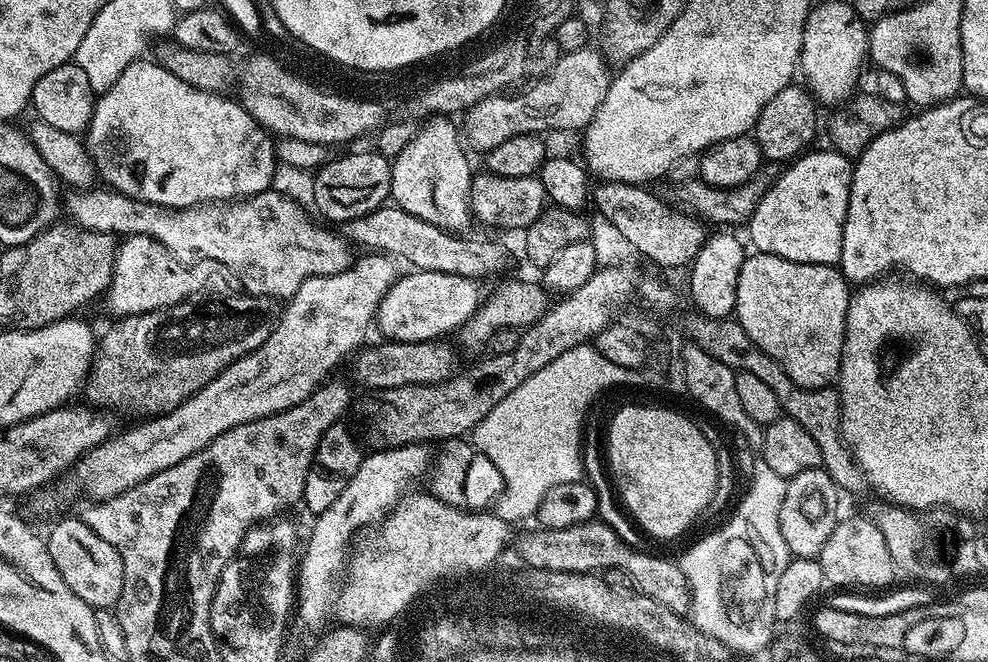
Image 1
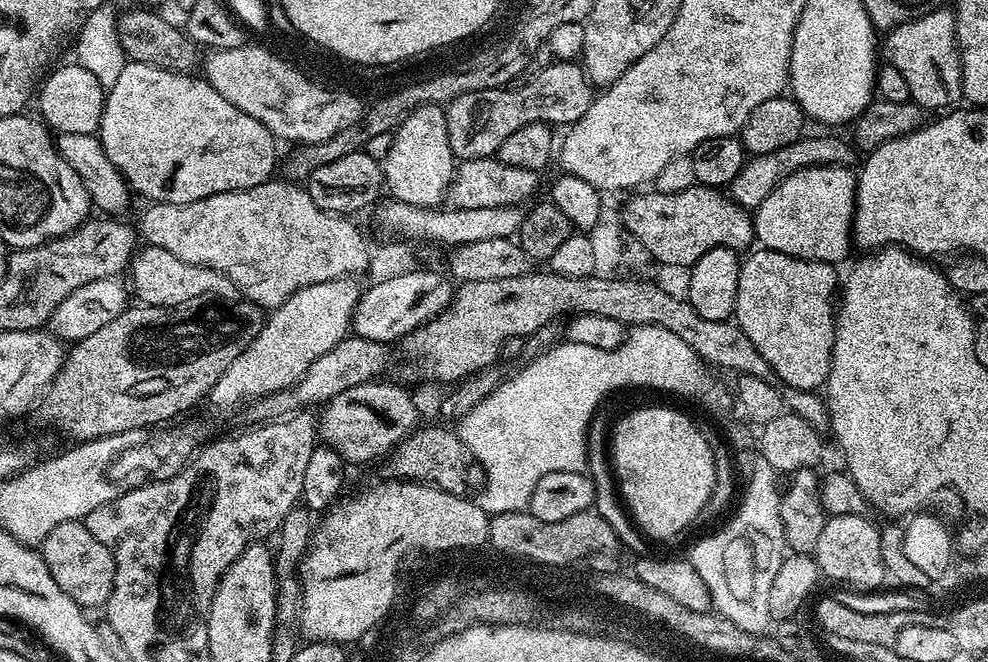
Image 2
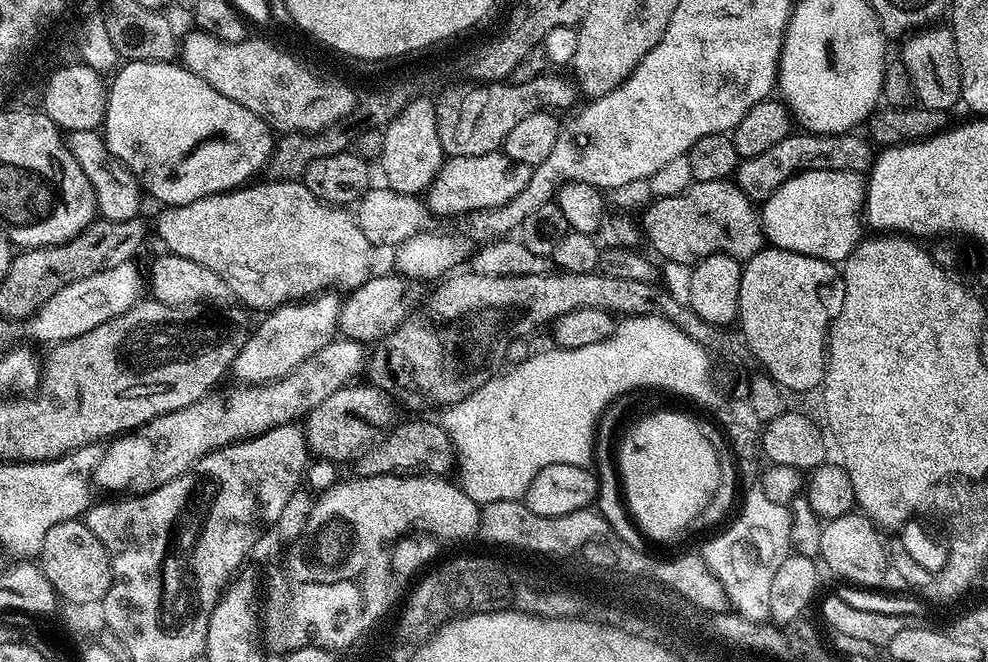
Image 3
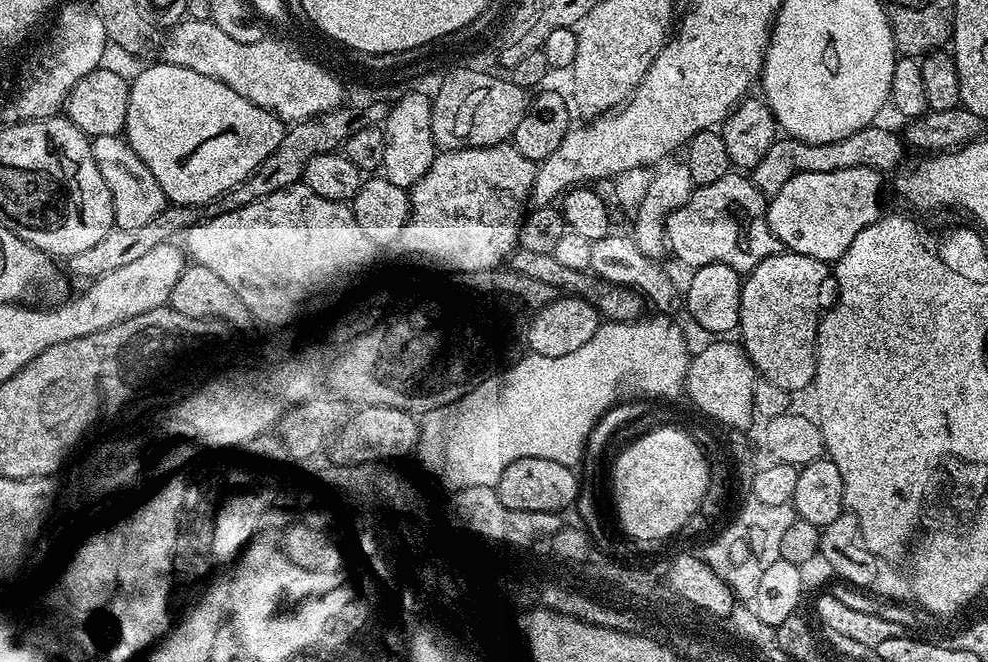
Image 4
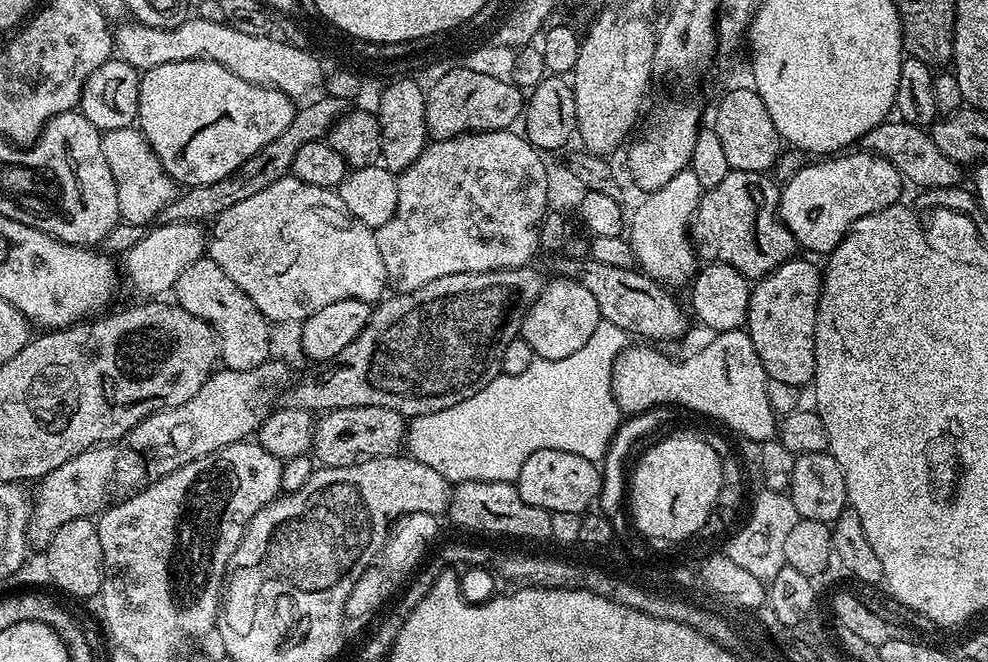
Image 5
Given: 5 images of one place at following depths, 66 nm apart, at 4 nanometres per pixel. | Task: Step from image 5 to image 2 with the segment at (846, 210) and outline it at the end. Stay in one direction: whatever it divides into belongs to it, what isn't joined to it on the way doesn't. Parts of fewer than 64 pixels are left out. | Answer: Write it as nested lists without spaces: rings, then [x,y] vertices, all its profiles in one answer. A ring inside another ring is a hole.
[[[827,164],[817,168],[798,170],[782,186],[778,186],[754,212],[754,236],[765,248],[775,252],[785,252],[791,256],[801,256],[804,260],[821,260],[827,264],[839,265],[839,260],[854,244],[854,217],[856,215],[857,173],[851,167]]]

